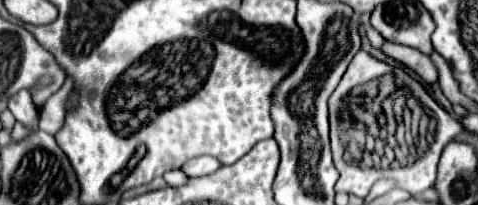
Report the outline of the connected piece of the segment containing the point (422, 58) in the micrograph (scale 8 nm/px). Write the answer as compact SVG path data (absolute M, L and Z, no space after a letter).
M384 43L382 51L392 57L394 61L410 67L412 71L416 71L428 85L434 85L438 83L438 69L436 65L432 63L432 59L424 53L420 53L418 49L412 49L412 47L406 47L406 45L398 45L398 43Z

